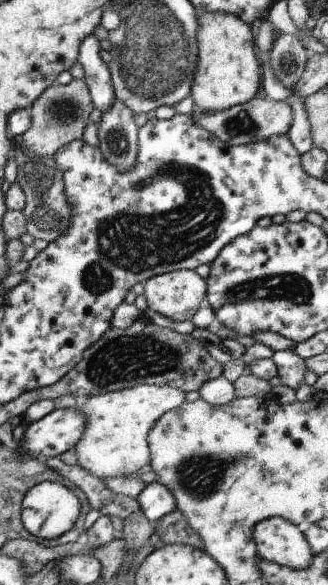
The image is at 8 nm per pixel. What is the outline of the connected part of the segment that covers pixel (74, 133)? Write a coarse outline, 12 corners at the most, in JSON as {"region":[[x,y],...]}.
{"region":[[84,79],[30,106],[18,145],[52,157],[83,138],[94,107]]}

